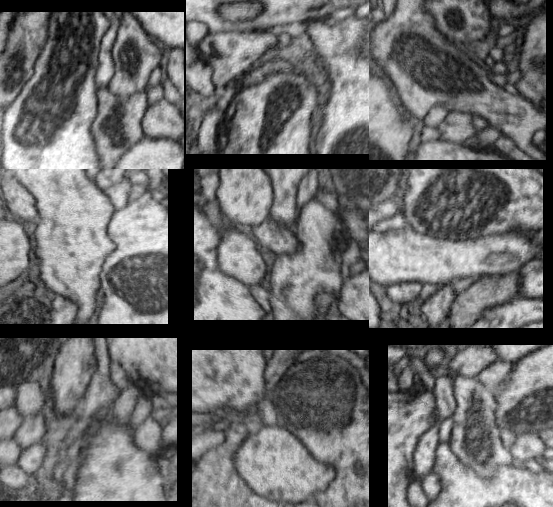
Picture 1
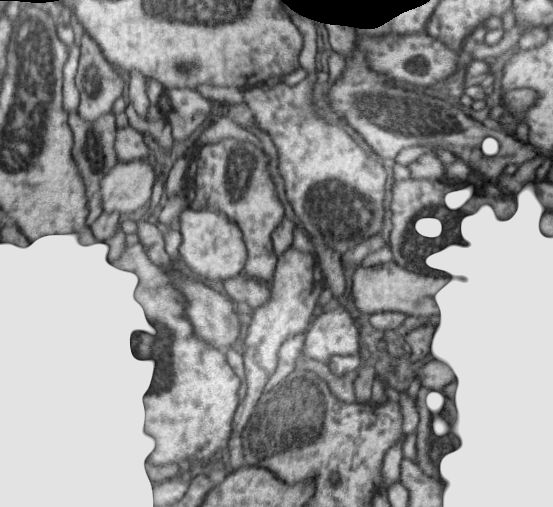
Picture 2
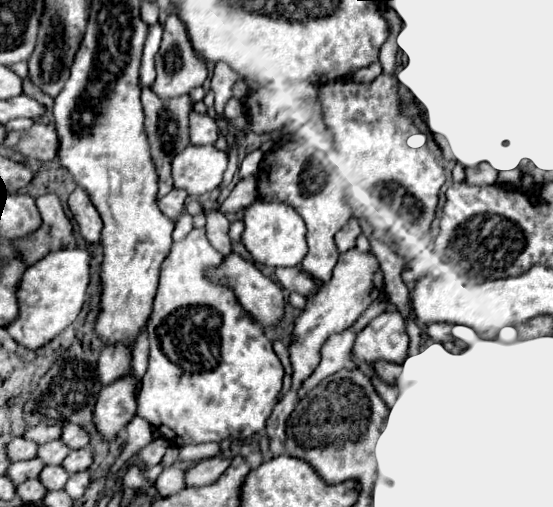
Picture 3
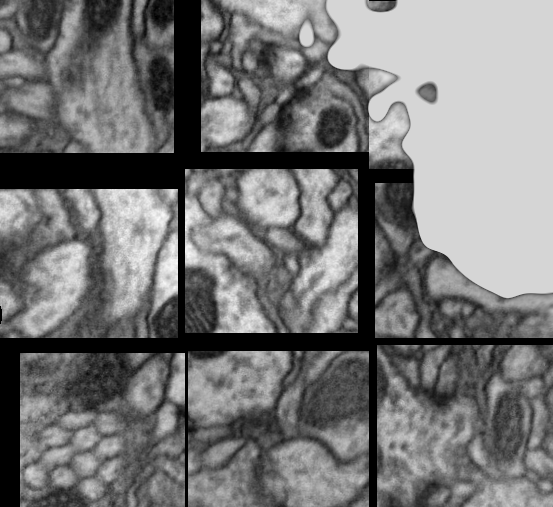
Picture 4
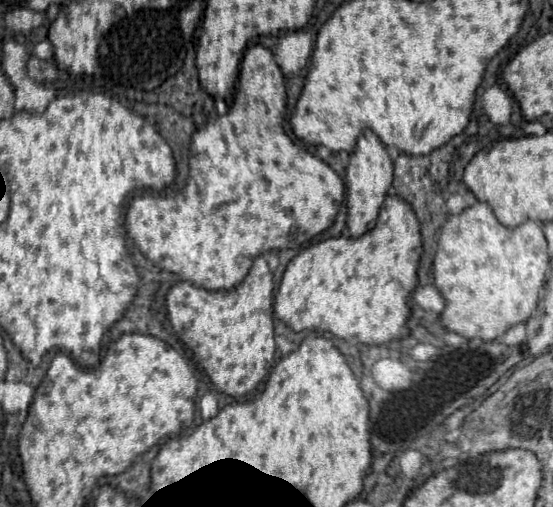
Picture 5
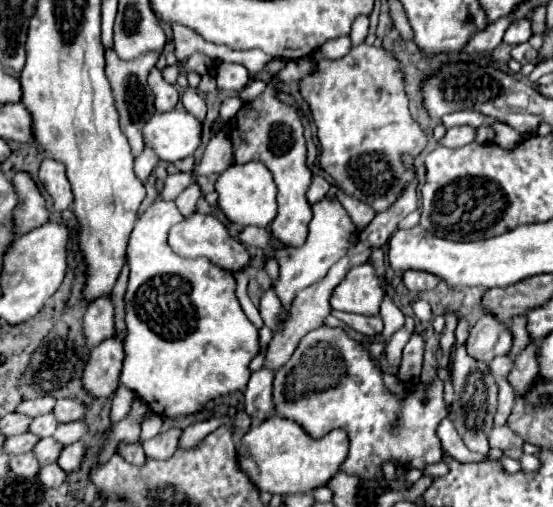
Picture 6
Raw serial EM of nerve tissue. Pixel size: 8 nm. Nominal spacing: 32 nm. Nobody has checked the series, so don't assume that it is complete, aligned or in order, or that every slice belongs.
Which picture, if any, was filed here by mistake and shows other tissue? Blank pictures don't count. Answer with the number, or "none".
5

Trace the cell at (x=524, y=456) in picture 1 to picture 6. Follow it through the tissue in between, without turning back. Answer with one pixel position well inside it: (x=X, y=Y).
(x=502, y=437)

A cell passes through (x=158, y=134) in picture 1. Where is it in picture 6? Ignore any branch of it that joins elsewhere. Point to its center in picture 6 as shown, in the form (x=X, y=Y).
(x=166, y=96)

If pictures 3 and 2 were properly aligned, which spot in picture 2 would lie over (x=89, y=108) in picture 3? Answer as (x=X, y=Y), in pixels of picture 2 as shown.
(x=21, y=138)

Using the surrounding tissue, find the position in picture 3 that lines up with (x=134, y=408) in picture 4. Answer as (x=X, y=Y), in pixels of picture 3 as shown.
(x=107, y=421)

